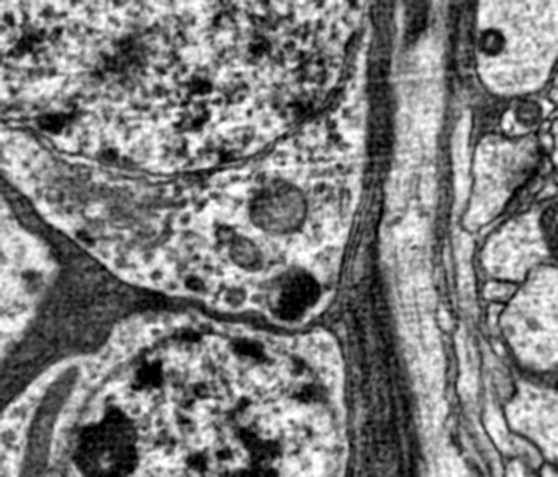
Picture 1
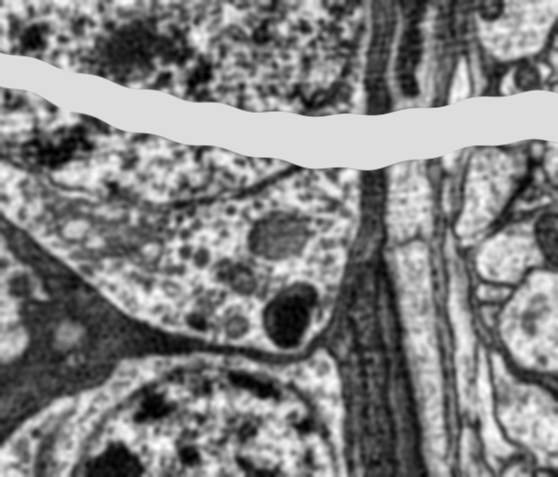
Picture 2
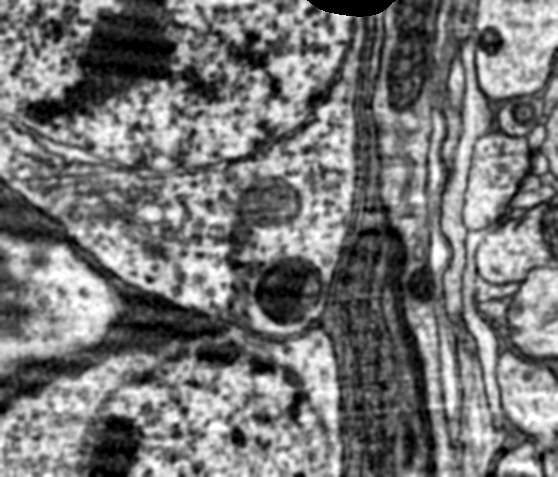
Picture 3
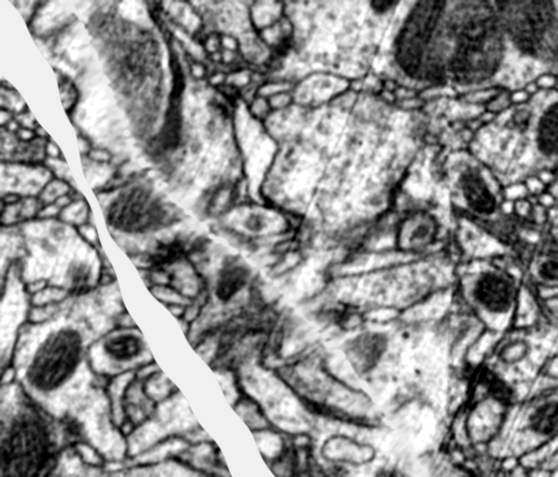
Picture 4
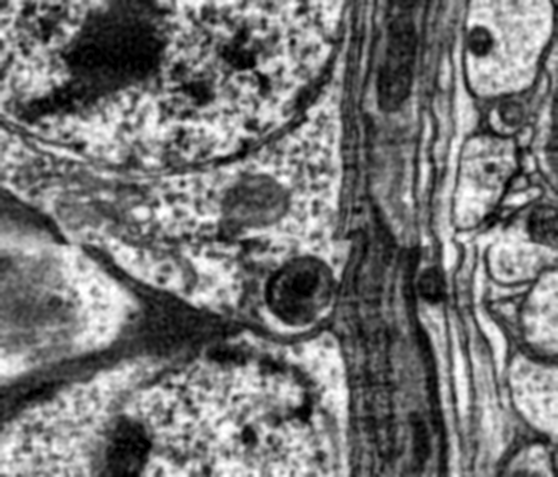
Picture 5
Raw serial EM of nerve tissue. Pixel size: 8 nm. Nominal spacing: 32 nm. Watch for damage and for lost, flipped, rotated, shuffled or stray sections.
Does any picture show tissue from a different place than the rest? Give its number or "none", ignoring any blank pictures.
4

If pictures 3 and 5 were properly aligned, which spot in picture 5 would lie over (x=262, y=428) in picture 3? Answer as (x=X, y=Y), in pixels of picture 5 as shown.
(x=273, y=428)

